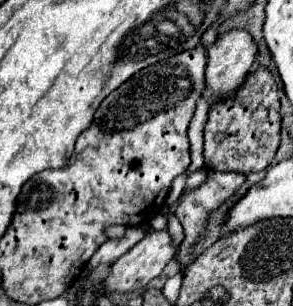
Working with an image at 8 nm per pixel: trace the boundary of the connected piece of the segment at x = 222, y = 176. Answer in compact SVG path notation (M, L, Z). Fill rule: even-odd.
M209 170L205 182L189 192L183 192L177 202L177 218L185 228L185 240L179 248L179 262L181 266L187 266L193 262L189 256L191 246L203 232L203 224L207 220L207 214L217 208L225 198L229 198L241 184L245 176L237 172L215 172Z

